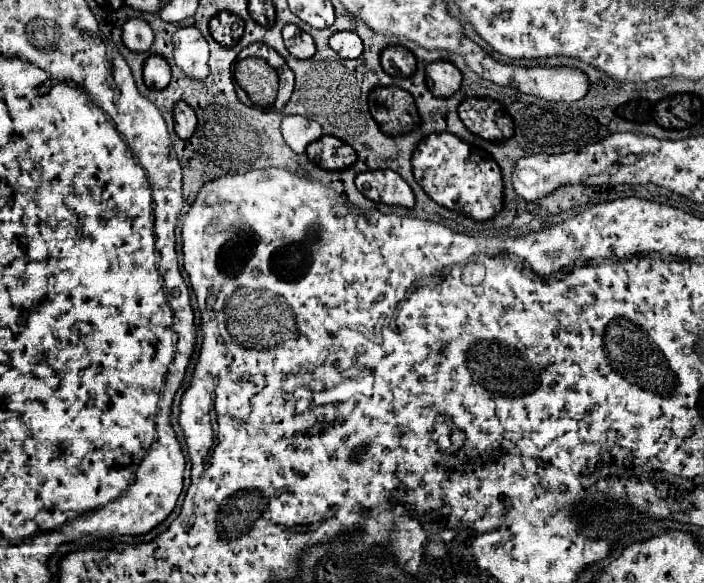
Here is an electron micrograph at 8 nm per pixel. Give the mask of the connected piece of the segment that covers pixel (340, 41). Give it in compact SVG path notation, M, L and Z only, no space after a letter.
M335 32L329 40L329 46L341 56L341 58L359 58L363 54L363 42L355 32Z

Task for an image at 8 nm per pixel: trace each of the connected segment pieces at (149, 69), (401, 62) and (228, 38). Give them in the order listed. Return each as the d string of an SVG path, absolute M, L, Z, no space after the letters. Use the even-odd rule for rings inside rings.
M151 56L145 62L143 78L145 78L147 88L151 88L151 90L163 90L163 88L167 88L169 82L171 82L171 68L169 68L167 60L161 58L161 56Z
M389 46L381 54L381 66L391 76L409 78L415 74L415 56L399 46Z
M219 12L211 22L211 36L221 46L235 46L243 36L243 20L229 12Z

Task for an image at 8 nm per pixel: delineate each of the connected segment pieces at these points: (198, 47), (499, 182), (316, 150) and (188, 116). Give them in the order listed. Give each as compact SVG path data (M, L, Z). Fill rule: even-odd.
M179 28L173 34L175 64L193 80L205 80L209 76L209 48L207 40L197 28Z
M431 134L413 154L413 174L419 186L439 206L469 216L473 220L491 220L503 208L503 176L501 168L491 158L473 152L471 144L453 134Z
M321 136L307 146L307 156L323 170L345 170L355 164L355 150L335 136Z
M179 102L179 104L175 104L173 118L175 118L175 132L177 132L177 136L183 138L183 140L191 138L191 134L197 128L197 118L195 118L193 108L189 104L185 104L185 102Z

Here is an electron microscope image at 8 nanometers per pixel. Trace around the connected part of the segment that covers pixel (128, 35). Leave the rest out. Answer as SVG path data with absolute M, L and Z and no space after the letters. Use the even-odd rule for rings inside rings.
M131 18L123 24L123 44L131 50L131 52L147 52L153 46L153 32L151 26L141 20L141 18Z

